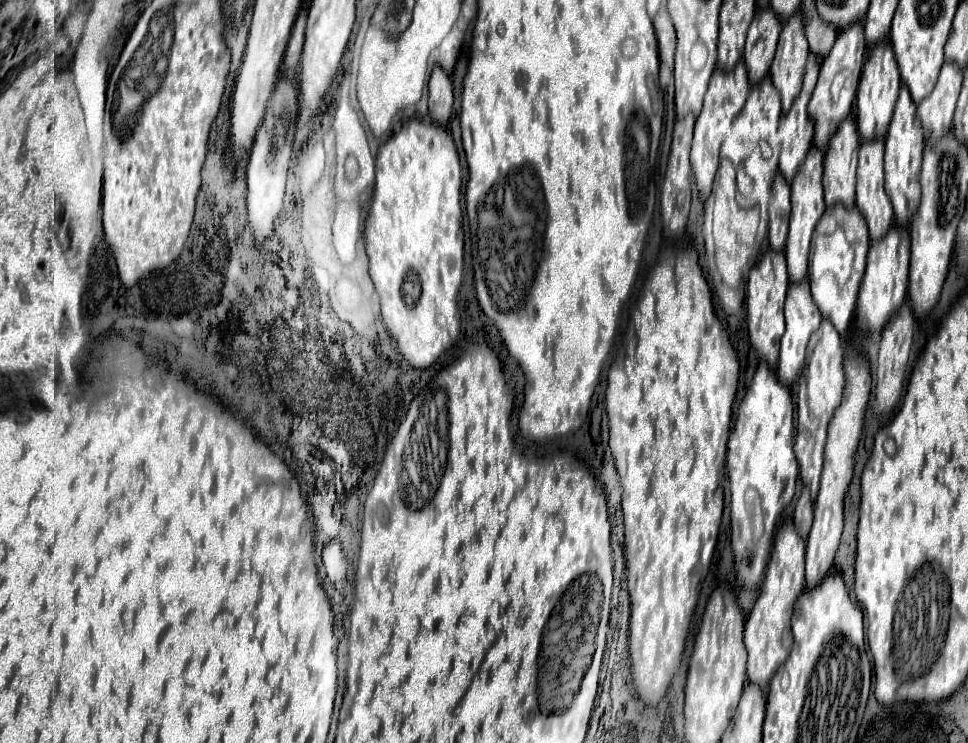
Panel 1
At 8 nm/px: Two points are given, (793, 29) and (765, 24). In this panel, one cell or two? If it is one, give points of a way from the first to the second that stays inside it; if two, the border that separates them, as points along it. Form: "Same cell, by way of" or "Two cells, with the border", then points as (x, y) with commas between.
Two cells, with the border (768, 78), (769, 71), (776, 53), (779, 37), (782, 31), (782, 22)

